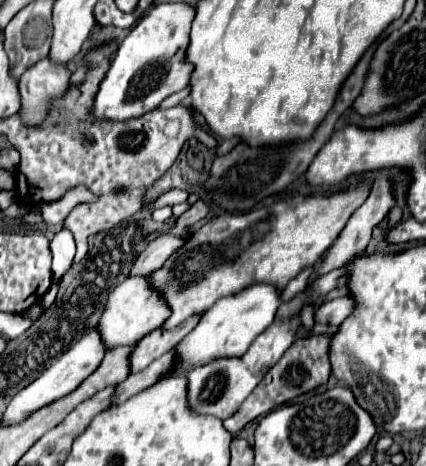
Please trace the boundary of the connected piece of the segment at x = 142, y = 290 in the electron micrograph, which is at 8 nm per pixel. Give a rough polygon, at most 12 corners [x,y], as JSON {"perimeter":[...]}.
{"perimeter":[[129,276],[99,320],[107,346],[135,344],[169,318],[149,276]]}

